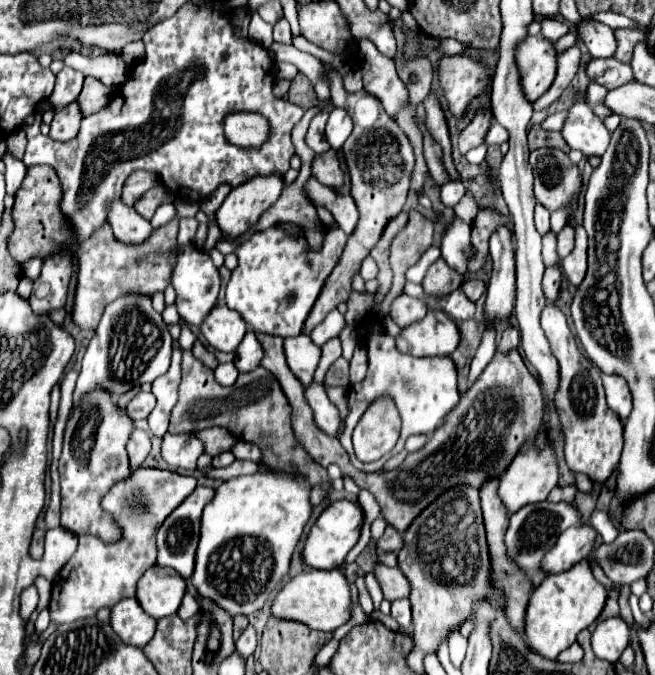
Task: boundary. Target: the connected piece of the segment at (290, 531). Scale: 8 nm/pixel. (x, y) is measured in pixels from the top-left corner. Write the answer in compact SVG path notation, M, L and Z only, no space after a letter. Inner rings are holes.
M265 470L223 482L215 490L215 498L203 510L201 540L197 548L195 574L191 578L197 594L215 600L231 616L259 612L289 572L291 556L311 518L309 492L311 486L307 482L307 476L283 470Z

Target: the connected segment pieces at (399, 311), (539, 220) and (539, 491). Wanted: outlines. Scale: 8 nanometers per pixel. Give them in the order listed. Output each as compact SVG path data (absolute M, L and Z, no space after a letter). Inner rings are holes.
M401 294L393 304L391 304L391 316L393 320L405 328L421 318L425 318L427 314L427 308L425 308L425 302L421 302L419 298L413 298L413 296L407 296L407 294Z
M537 202L533 214L535 214L535 228L539 230L539 234L549 232L549 210L545 210L545 208Z
M535 444L527 446L525 452L521 452L507 468L507 472L503 474L501 482L499 482L499 498L505 504L505 508L509 510L509 514L515 514L519 508L523 508L525 504L535 504L541 500L547 500L549 492L557 486L559 480L559 470L557 470L557 458L551 446L547 446L545 450L537 450Z

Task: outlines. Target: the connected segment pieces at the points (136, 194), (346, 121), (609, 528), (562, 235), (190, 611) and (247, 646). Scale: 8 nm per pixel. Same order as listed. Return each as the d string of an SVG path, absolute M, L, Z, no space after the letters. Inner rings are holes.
M133 172L129 178L127 178L127 182L125 182L125 186L123 186L123 196L121 196L121 200L125 202L125 204L129 204L129 206L133 206L149 188L153 188L157 184L157 176L153 176L153 174L149 174L149 172Z
M333 108L331 114L329 114L327 130L325 130L325 136L327 136L329 144L331 144L331 148L341 150L343 142L345 142L347 136L351 134L351 130L353 130L351 116L349 116L343 108Z
M593 510L593 514L589 516L587 524L593 526L593 528L601 534L603 542L613 542L613 540L617 538L617 530L615 530L615 526L609 522L607 514L601 512L601 510Z
M569 224L563 226L563 230L557 234L557 252L559 258L565 258L573 250L573 228Z
M187 592L185 598L183 598L183 602L181 602L181 606L179 606L177 616L179 616L181 620L189 620L189 618L193 618L197 612L199 612L199 604L197 604L197 600L195 600L193 594Z
M249 624L249 626L243 630L241 638L235 642L235 648L247 658L247 656L251 656L251 654L255 652L255 646L257 646L257 634L255 634L255 628Z

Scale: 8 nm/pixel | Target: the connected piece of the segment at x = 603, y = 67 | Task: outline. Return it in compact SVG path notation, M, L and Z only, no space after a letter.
M591 58L585 64L585 72L587 72L587 78L591 82L597 82L597 84L605 86L607 90L617 88L617 86L627 84L629 80L633 80L631 66L629 64L621 64L621 62L613 60L613 58L609 58L609 60Z

